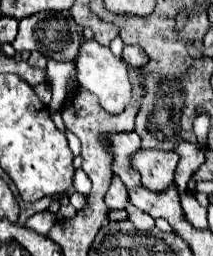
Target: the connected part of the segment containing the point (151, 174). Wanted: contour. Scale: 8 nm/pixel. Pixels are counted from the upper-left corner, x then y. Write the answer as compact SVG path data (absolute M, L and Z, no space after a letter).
M138 151L132 157L134 167L142 175L142 185L154 193L162 193L172 185L172 175L178 165L174 151Z

